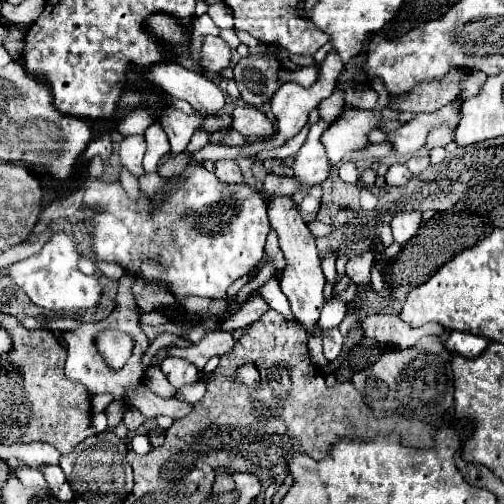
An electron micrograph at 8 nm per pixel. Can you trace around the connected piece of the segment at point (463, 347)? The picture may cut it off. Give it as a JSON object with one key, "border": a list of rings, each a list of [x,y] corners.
{"border":[[[452,330],[450,338],[446,342],[446,348],[450,352],[456,352],[456,354],[472,358],[472,356],[480,356],[482,350],[486,348],[486,344],[490,344],[490,340],[486,340],[482,336],[474,336],[474,334],[468,334],[468,332]]]}

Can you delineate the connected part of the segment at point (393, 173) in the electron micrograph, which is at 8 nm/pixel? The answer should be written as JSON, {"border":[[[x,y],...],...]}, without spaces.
{"border":[[[392,164],[388,168],[388,186],[404,186],[412,178],[410,170],[402,164]]]}

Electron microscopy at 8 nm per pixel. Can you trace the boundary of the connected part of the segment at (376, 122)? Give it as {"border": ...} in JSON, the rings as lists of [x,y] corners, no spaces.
{"border":[[[346,108],[344,114],[322,134],[322,144],[326,148],[326,156],[332,164],[338,164],[340,160],[344,160],[346,156],[350,156],[352,152],[358,152],[358,150],[364,150],[370,140],[368,140],[368,134],[372,130],[378,130],[382,122],[392,122],[392,120],[398,120],[402,112],[400,110],[394,110],[394,108],[382,108],[380,112],[376,110],[358,110],[358,108]]]}

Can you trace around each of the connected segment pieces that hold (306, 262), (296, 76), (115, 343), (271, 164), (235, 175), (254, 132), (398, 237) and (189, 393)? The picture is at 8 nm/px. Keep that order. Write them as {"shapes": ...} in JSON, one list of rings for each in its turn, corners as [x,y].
{"shapes":[[[[280,194],[266,196],[266,208],[268,208],[270,224],[278,232],[280,250],[286,258],[286,268],[282,270],[282,276],[280,276],[280,288],[286,294],[286,298],[290,300],[292,312],[294,312],[296,320],[306,328],[306,332],[320,334],[320,330],[316,328],[316,322],[318,322],[320,310],[326,304],[326,300],[322,296],[322,288],[324,288],[326,280],[324,280],[324,274],[320,268],[320,256],[314,246],[314,238],[310,236],[306,222],[300,218],[300,212],[298,212],[292,196],[280,196]]],[[[306,66],[306,68],[300,68],[296,72],[290,72],[290,70],[286,72],[286,70],[280,68],[280,72],[278,72],[278,86],[286,84],[286,82],[296,82],[300,86],[310,86],[316,80],[316,76],[318,76],[318,68],[316,66]]],[[[102,330],[96,336],[96,344],[98,350],[102,352],[104,360],[112,366],[112,368],[122,368],[126,364],[126,360],[130,358],[130,350],[132,350],[132,340],[128,334],[118,332],[118,330]]],[[[268,158],[264,160],[264,166],[268,172],[276,172],[276,174],[286,174],[286,176],[292,176],[292,168],[290,166],[284,166],[284,160],[278,160],[278,158]]],[[[218,160],[216,168],[214,168],[214,174],[218,176],[218,180],[228,182],[228,184],[244,180],[242,172],[240,172],[240,168],[238,168],[238,164],[234,160]]],[[[242,104],[234,110],[232,128],[250,140],[264,140],[274,134],[272,120],[256,106]]],[[[404,212],[400,216],[396,216],[390,226],[392,226],[392,234],[394,234],[394,242],[396,244],[406,244],[420,228],[420,212]]],[[[198,382],[198,384],[194,384],[194,386],[186,386],[186,388],[182,388],[176,396],[182,400],[186,400],[186,402],[192,402],[192,404],[196,404],[198,400],[202,400],[202,396],[204,396],[204,392],[206,392],[206,386],[202,384],[202,382]]]]}

